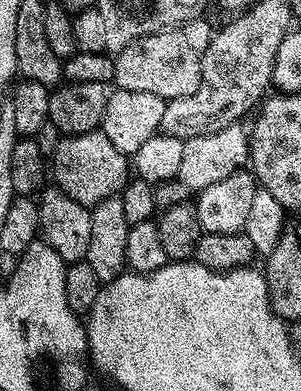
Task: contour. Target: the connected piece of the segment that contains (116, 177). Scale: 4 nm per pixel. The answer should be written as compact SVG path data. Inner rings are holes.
M102 129L60 138L49 163L54 186L88 209L96 207L109 197L120 194L129 182L128 156L113 146Z

